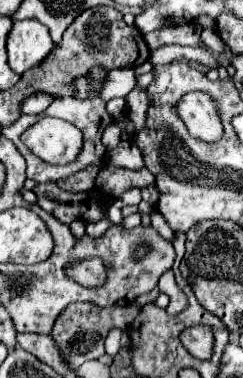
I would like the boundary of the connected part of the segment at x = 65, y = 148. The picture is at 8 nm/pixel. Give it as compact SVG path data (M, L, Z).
M44 117L30 126L22 134L22 142L48 164L68 164L82 148L80 130L54 117Z

